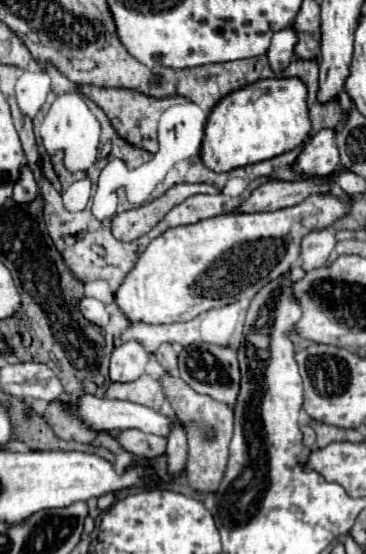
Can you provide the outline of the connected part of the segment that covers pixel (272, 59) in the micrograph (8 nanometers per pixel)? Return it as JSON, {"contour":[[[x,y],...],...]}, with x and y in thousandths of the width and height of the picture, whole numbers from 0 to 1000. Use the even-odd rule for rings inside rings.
{"contour":[[[784,49],[773,56],[757,56],[746,63],[740,81],[730,88],[730,106],[735,106],[735,117],[751,132],[768,132],[773,125],[784,125],[784,117],[801,106],[806,78],[811,78],[811,63],[795,49]]]}

